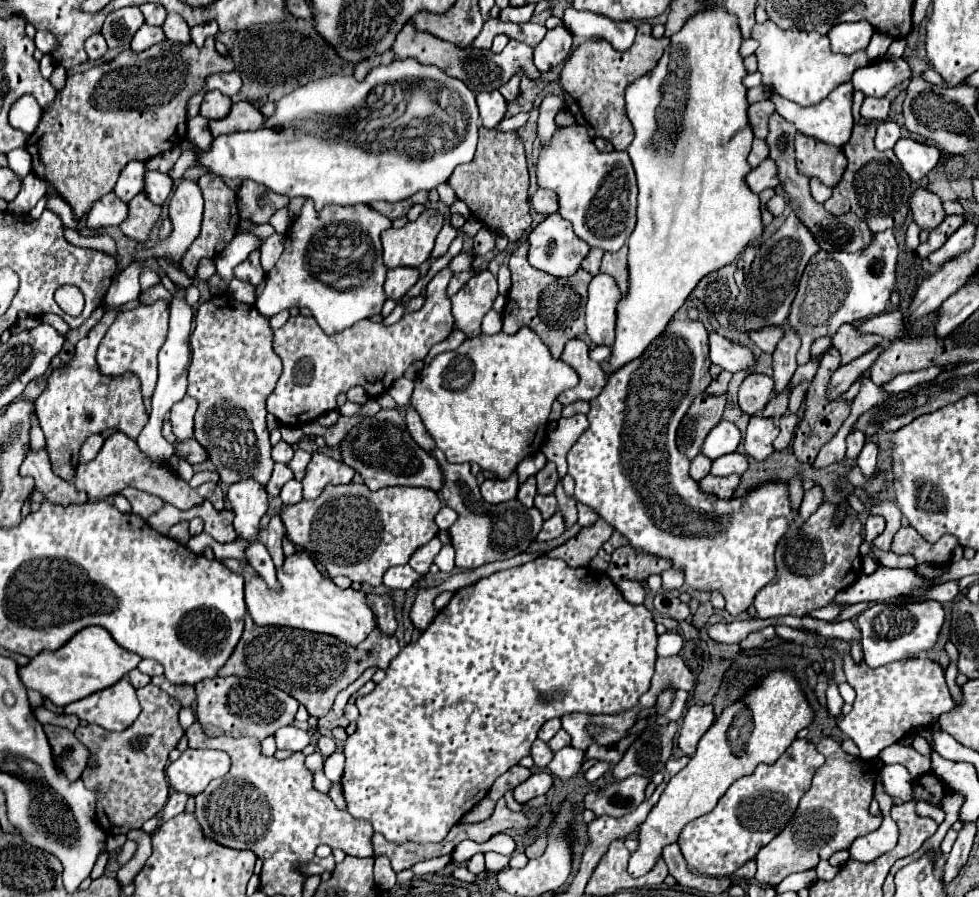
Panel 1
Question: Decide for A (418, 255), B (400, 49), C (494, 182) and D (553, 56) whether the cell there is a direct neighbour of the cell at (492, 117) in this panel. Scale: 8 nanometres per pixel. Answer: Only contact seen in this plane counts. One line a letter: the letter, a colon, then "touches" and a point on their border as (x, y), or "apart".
A: apart
B: touches (487, 90)
C: touches (487, 127)
D: apart

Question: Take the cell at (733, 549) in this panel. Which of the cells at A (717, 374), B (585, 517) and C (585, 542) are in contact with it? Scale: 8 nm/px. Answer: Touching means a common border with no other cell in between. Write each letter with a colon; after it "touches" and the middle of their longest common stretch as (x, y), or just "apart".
A: touches (710, 377)
B: touches (590, 507)
C: touches (607, 523)

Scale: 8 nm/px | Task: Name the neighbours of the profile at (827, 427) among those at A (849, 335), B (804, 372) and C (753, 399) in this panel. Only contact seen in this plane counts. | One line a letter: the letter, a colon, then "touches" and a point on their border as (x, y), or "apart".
A: touches (839, 354)
B: touches (816, 370)
C: apart

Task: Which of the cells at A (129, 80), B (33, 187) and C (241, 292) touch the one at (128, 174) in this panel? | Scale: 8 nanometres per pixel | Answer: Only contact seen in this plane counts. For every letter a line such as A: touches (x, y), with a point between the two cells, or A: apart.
A: touches (124, 167)
B: apart
C: apart

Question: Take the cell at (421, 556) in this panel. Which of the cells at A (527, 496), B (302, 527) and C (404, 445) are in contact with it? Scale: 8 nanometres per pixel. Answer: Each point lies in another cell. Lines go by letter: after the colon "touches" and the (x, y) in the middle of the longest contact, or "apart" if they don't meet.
A: apart
B: touches (421, 545)
C: apart

